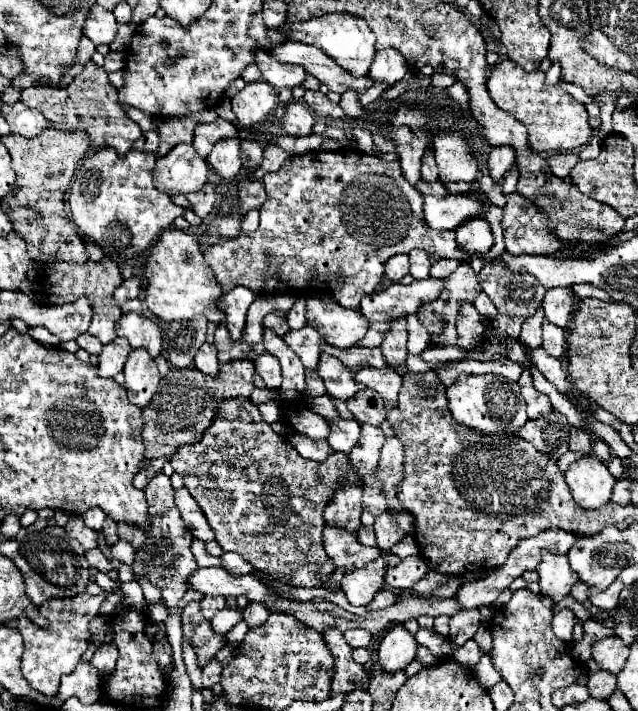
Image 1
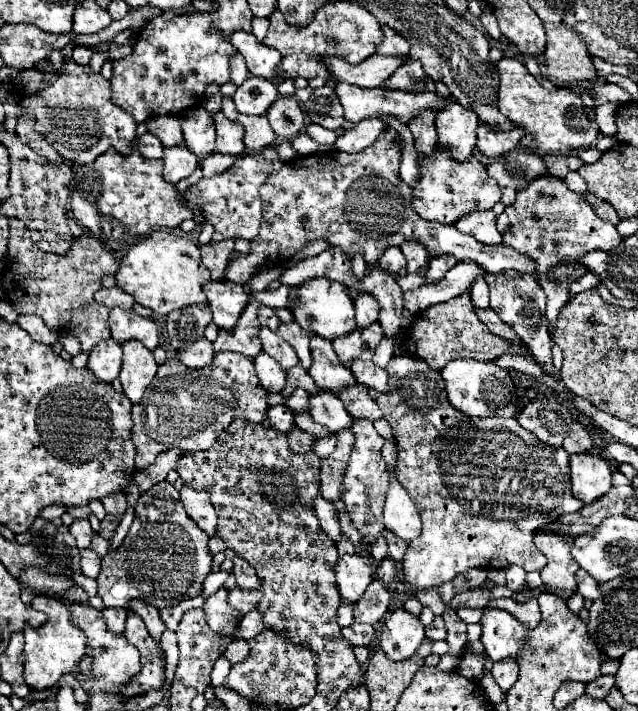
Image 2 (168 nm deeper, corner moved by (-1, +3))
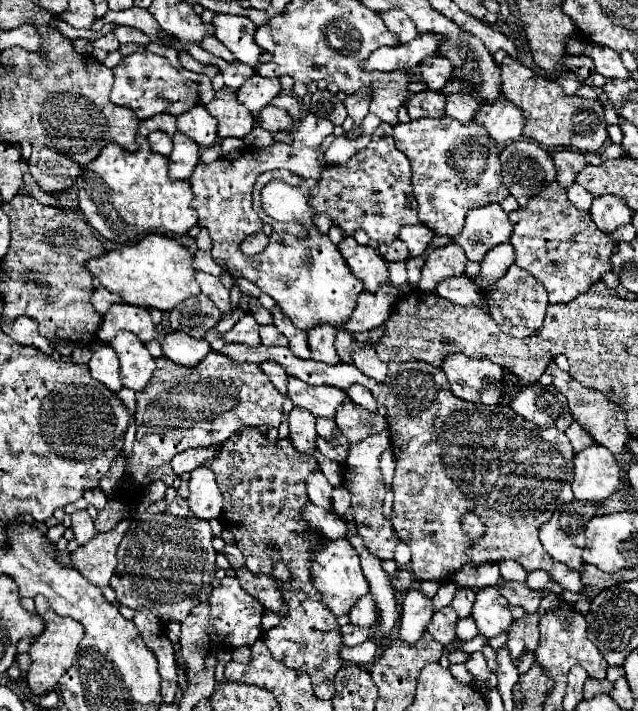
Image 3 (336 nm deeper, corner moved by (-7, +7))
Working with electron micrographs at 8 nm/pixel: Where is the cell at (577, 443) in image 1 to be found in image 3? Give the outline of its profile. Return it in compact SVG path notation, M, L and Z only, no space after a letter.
M573 421L573 423L569 425L569 429L565 431L565 435L569 437L575 453L579 453L579 451L583 451L583 449L587 449L587 447L591 447L591 445L595 443L595 439L593 439L577 421Z

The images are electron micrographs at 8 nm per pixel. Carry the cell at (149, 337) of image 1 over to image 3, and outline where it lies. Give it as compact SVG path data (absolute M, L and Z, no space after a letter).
M115 303L105 315L101 329L97 331L97 339L109 343L117 331L131 331L143 343L149 343L157 337L151 313L145 307L129 305L129 303Z

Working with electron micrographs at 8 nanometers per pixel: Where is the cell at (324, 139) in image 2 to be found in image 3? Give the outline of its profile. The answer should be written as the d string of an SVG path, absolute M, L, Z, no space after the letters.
M307 115L301 119L301 125L297 125L297 129L291 131L291 137L293 137L293 143L299 143L299 149L297 147L291 147L287 143L275 143L271 149L247 149L241 153L239 159L235 161L229 161L229 159L217 159L213 163L201 163L197 165L197 169L193 171L193 177L189 179L191 183L191 189L193 189L193 209L197 209L199 213L199 225L207 227L209 229L209 235L211 235L211 241L213 241L213 249L211 249L211 255L213 259L219 263L219 265L227 265L231 275L233 277L245 277L249 281L253 281L263 293L271 295L277 305L281 307L281 311L293 321L293 325L297 329L313 329L321 323L329 323L333 327L343 327L353 311L355 311L355 305L357 305L357 295L365 289L361 285L361 281L357 281L353 277L353 273L349 271L349 267L345 265L339 249L329 241L327 235L321 235L315 225L311 223L313 219L313 211L309 207L303 209L303 217L301 217L301 223L309 229L309 239L301 241L297 237L289 237L285 233L273 233L271 239L269 239L269 245L265 247L265 251L261 251L259 255L253 255L253 257L247 257L239 251L239 243L246 237L260 231L263 227L263 222L253 211L253 205L251 205L251 191L253 191L253 185L255 185L255 179L257 175L261 175L265 171L275 169L287 169L297 173L299 171L299 177L307 179L307 191L313 187L313 181L317 181L317 177L321 177L321 169L325 167L325 159L321 155L321 141L333 133L333 125L329 125L329 121L317 117L317 115Z

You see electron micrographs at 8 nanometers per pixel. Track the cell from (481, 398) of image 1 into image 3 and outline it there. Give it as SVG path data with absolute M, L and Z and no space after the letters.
M457 353L445 357L443 371L447 373L455 397L483 405L501 403L503 369L497 363Z

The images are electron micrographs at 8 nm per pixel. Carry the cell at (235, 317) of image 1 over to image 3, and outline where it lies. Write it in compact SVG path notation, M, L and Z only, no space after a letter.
M199 271L197 273L197 283L201 285L201 293L205 293L207 297L211 297L217 303L217 307L221 309L223 315L231 315L233 313L231 299L229 299L229 289L225 289L223 283L217 277Z

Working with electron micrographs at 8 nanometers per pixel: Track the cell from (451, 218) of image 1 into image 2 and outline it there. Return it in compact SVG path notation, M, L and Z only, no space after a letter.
M435 149L431 155L419 155L419 181L411 187L413 189L413 203L411 207L423 219L453 225L459 217L471 211L485 211L493 209L493 205L501 199L501 189L493 177L487 175L485 165L471 155L467 161L455 161L447 149Z

